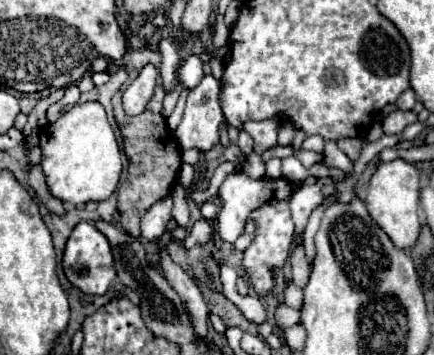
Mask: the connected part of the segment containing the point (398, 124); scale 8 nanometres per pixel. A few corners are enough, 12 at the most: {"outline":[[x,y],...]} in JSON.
{"outline":[[392,111],[382,129],[386,135],[396,135],[418,120],[410,111]]}

